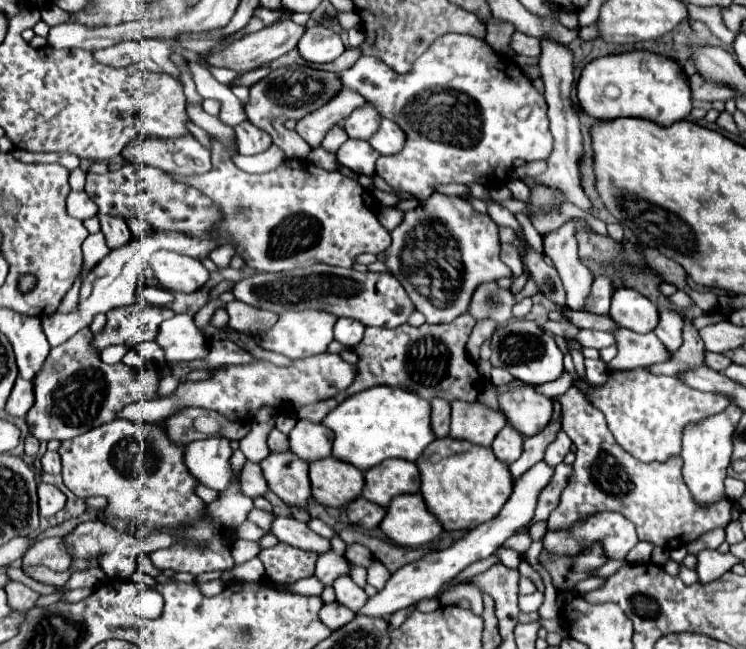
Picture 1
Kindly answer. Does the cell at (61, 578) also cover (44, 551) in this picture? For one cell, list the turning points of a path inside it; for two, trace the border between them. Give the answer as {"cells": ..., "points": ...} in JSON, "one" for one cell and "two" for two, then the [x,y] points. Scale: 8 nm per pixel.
{"cells":"two","points":[[24,567],[46,566],[50,569],[53,569],[54,571],[59,572],[69,570]]}

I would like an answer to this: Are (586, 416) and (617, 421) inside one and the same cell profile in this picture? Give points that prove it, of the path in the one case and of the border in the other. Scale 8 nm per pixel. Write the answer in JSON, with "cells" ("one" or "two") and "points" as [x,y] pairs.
{"cells":"two","points":[[583,392],[585,400],[588,400],[588,403],[592,404],[593,408],[599,409],[604,414],[607,426],[610,428],[616,443],[622,449]]}

